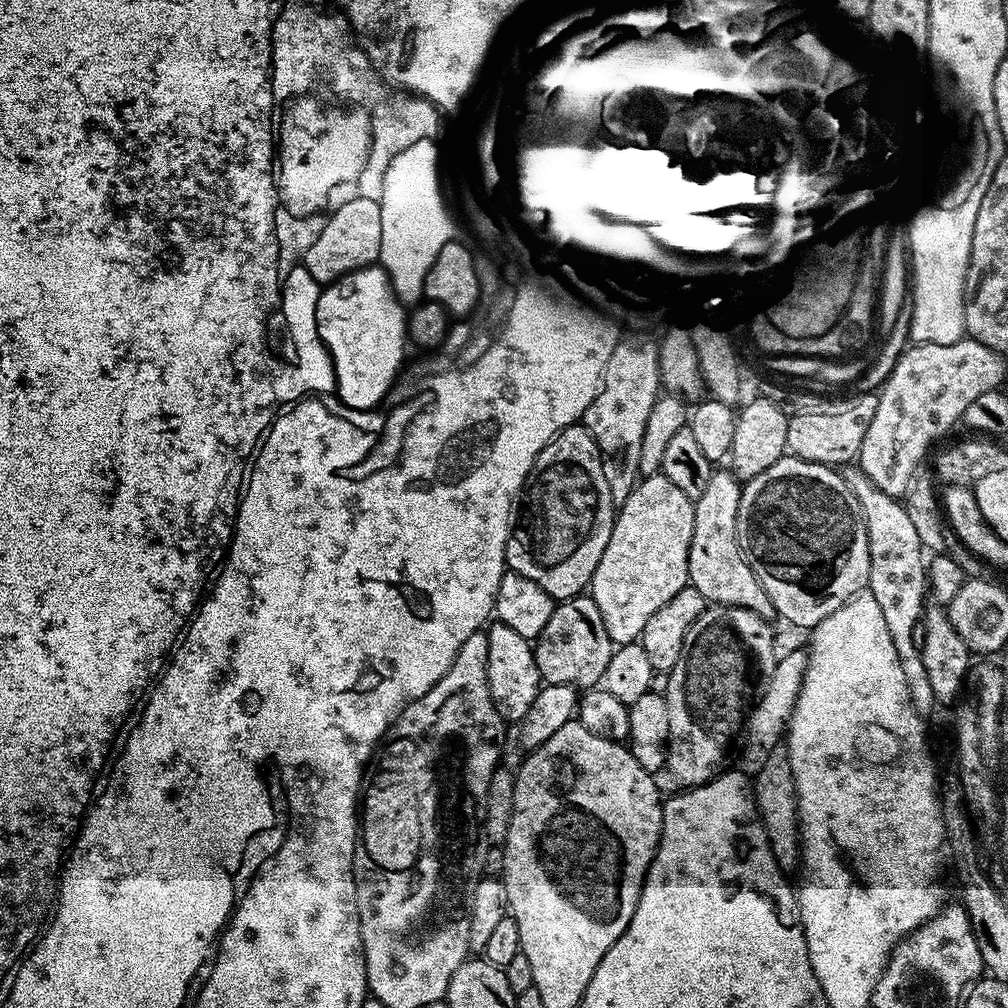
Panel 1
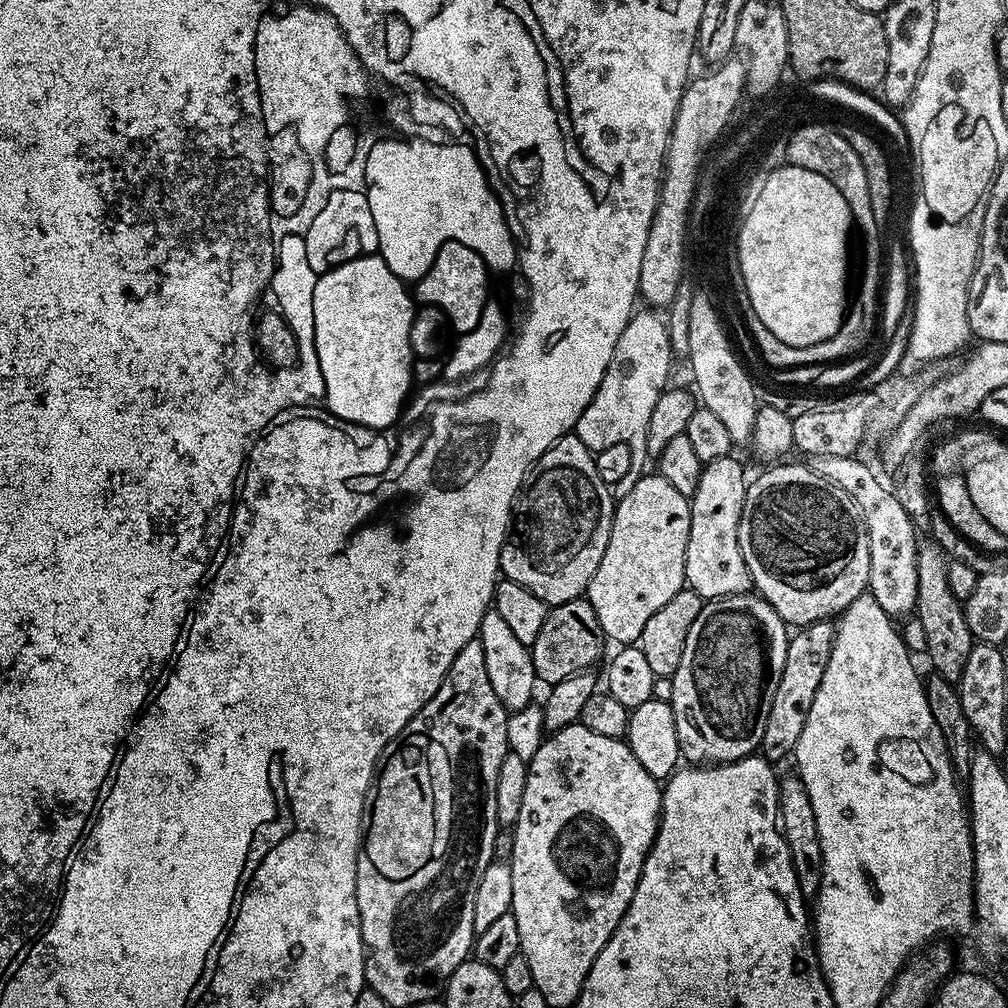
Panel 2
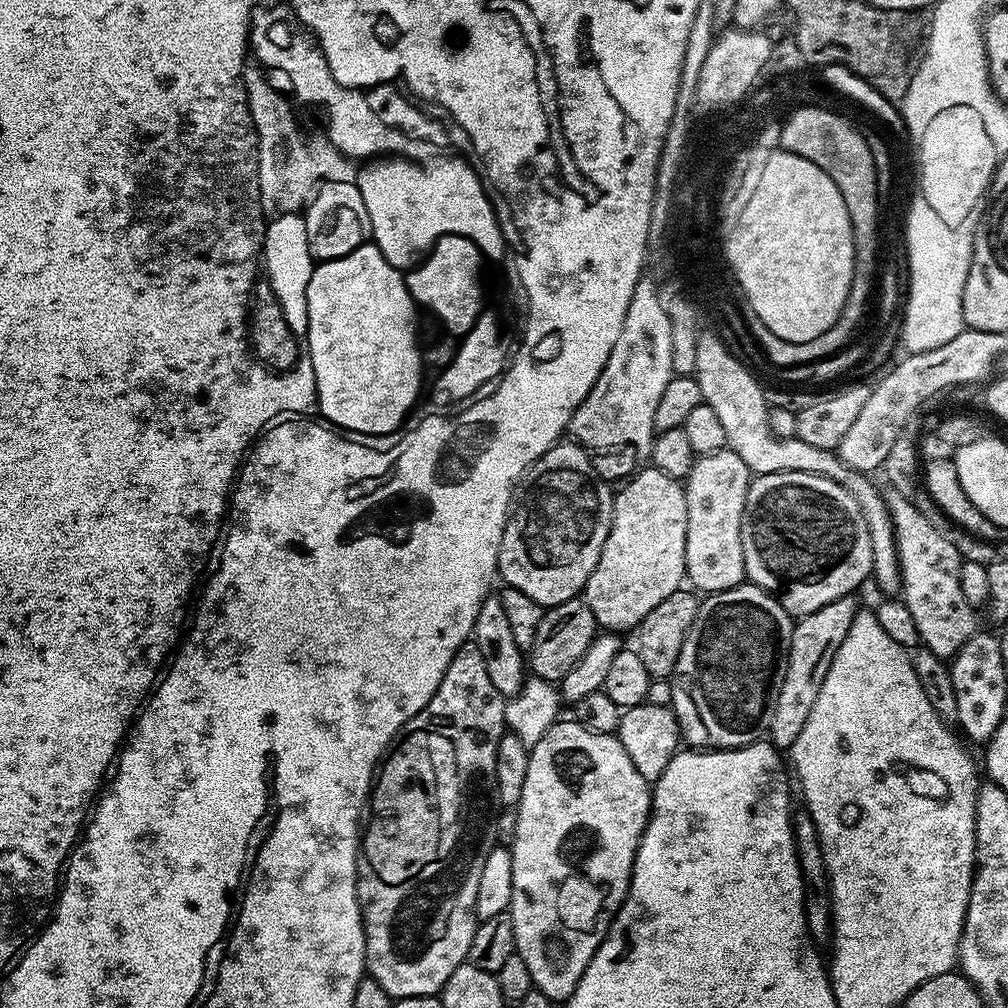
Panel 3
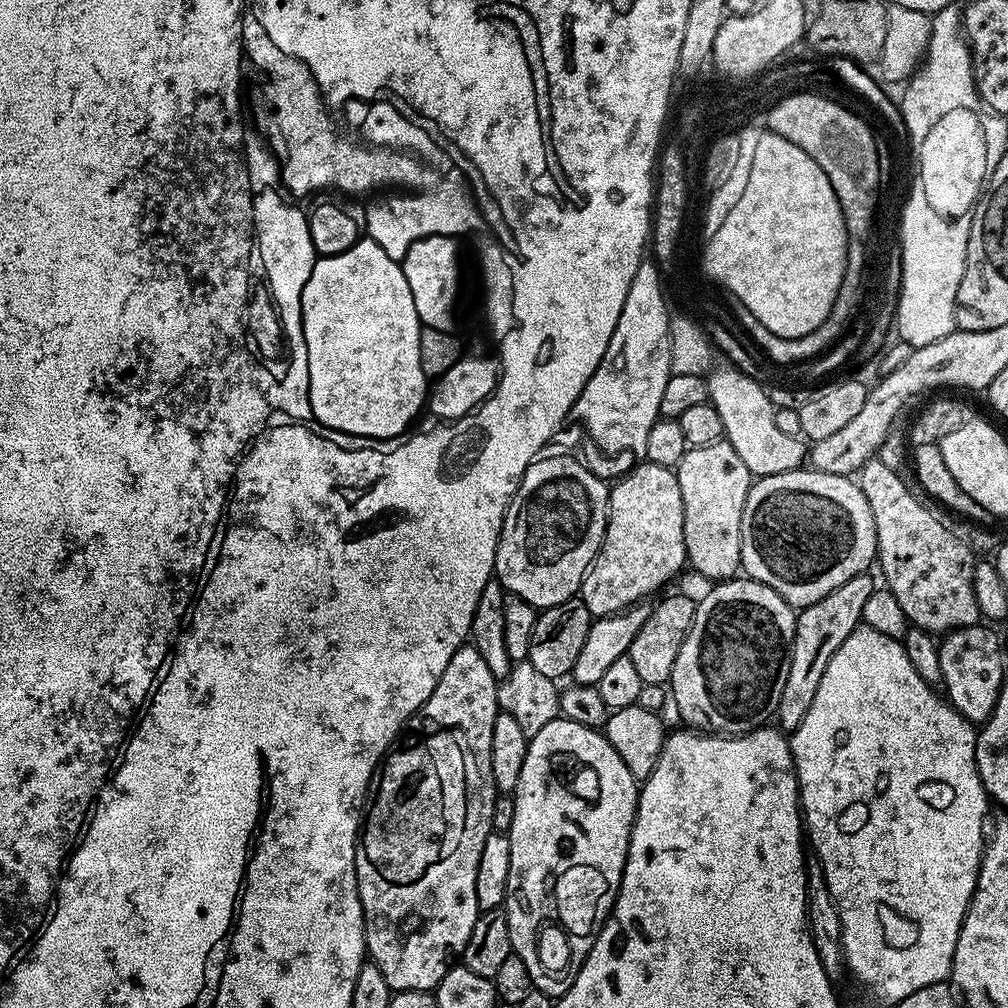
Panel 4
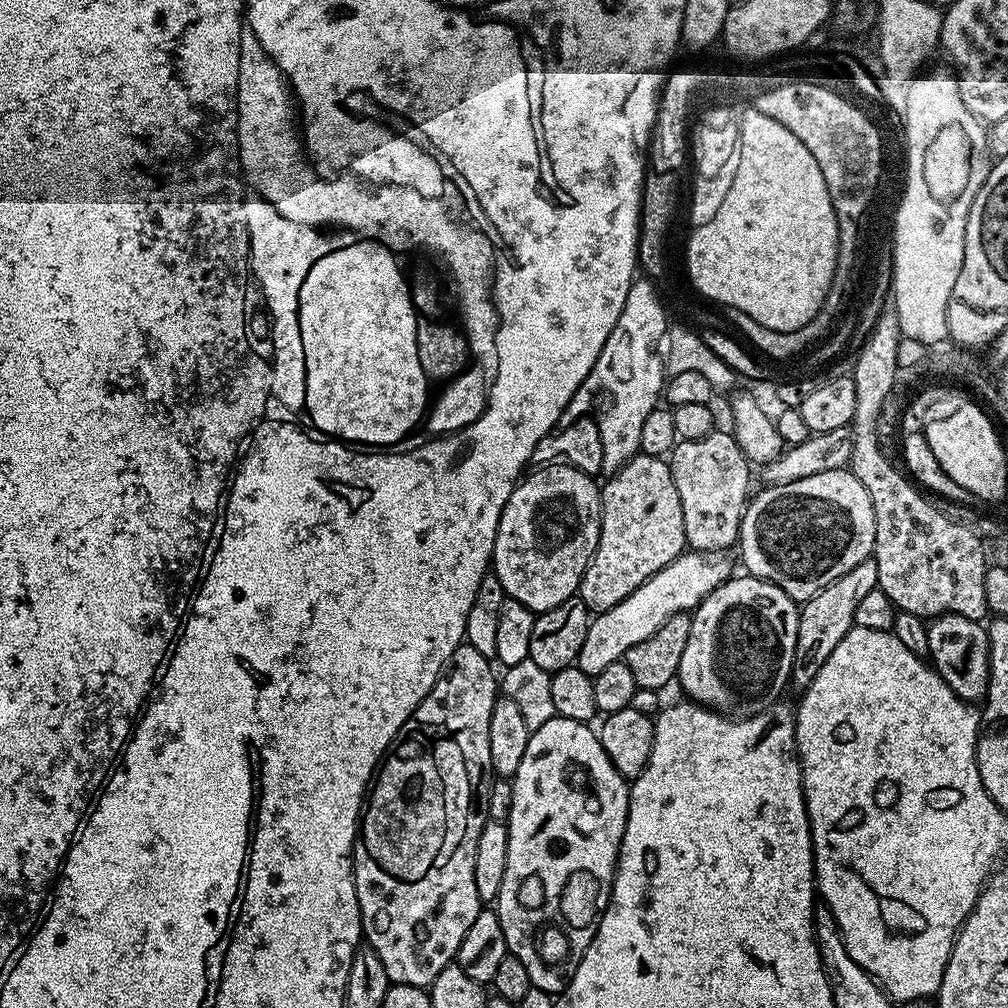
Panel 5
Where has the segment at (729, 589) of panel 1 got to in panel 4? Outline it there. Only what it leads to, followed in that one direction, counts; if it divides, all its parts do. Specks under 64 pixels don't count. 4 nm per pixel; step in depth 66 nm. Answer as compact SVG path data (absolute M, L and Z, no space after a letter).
M724 438L712 444L689 447L674 471L678 490L682 490L682 534L687 563L690 568L692 564L698 575L712 580L708 582L733 579L741 571L742 510L746 506L746 494L754 483L752 473Z

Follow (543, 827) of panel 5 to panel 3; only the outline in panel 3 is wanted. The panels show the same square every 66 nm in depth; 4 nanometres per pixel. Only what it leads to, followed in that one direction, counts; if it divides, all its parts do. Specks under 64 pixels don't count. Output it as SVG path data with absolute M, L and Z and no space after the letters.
M561 719L546 730L542 740L538 742L528 753L528 765L524 775L524 783L521 784L518 793L518 807L516 808L516 836L511 842L512 849L512 873L514 882L512 883L512 921L514 922L514 942L516 943L515 955L526 962L526 967L530 969L532 986L542 990L546 998L554 1002L563 1002L574 994L590 958L598 950L598 946L606 938L608 927L612 924L612 918L617 910L622 906L622 902L628 893L630 878L632 877L632 867L636 851L640 845L640 839L644 833L644 828L648 825L648 814L652 811L652 788L642 774L638 774L634 762L630 762L630 754L622 746L622 742L615 734L598 734L583 728L576 723L575 719Z

